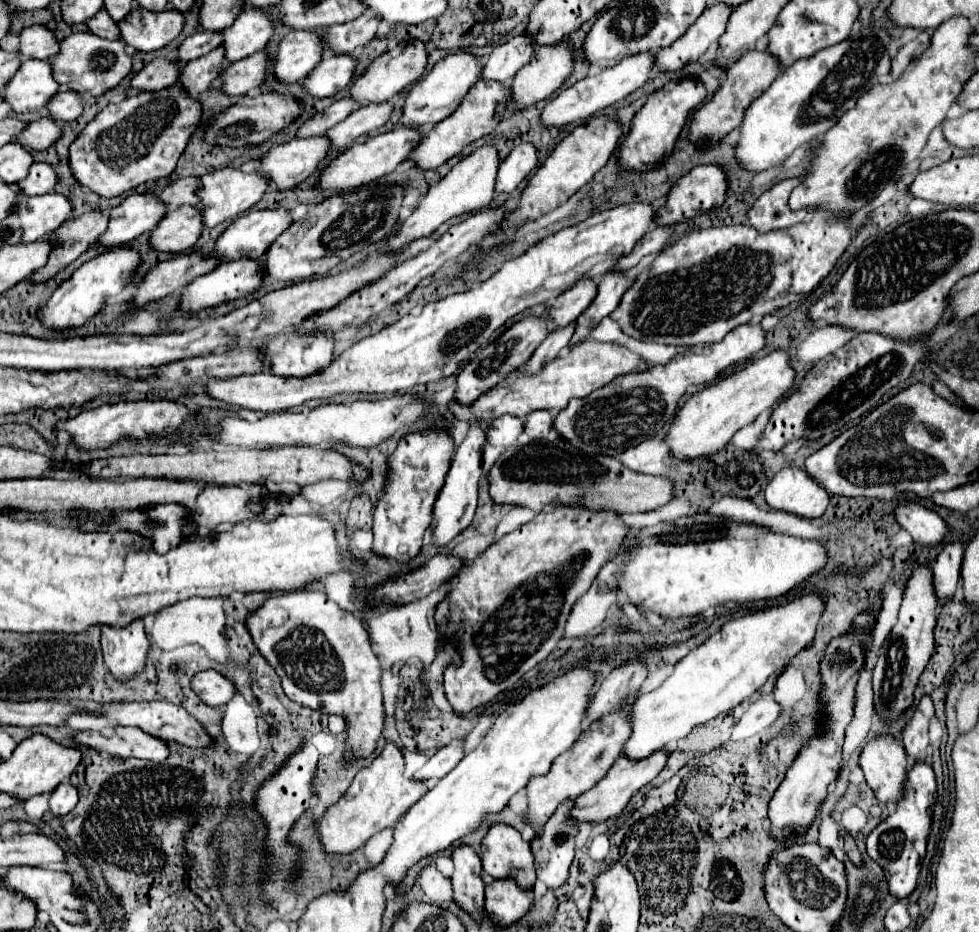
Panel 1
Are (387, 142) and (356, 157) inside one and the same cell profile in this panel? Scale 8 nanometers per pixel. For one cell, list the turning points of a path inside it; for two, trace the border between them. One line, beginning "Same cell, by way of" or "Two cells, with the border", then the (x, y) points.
Same cell, by way of (373, 148)

